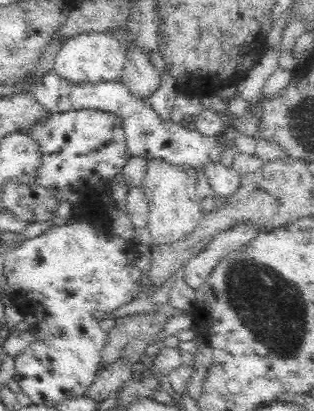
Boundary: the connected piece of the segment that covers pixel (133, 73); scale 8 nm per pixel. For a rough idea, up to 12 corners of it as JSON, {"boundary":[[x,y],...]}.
{"boundary":[[134,44],[120,81],[135,98],[151,100],[160,72]]}

